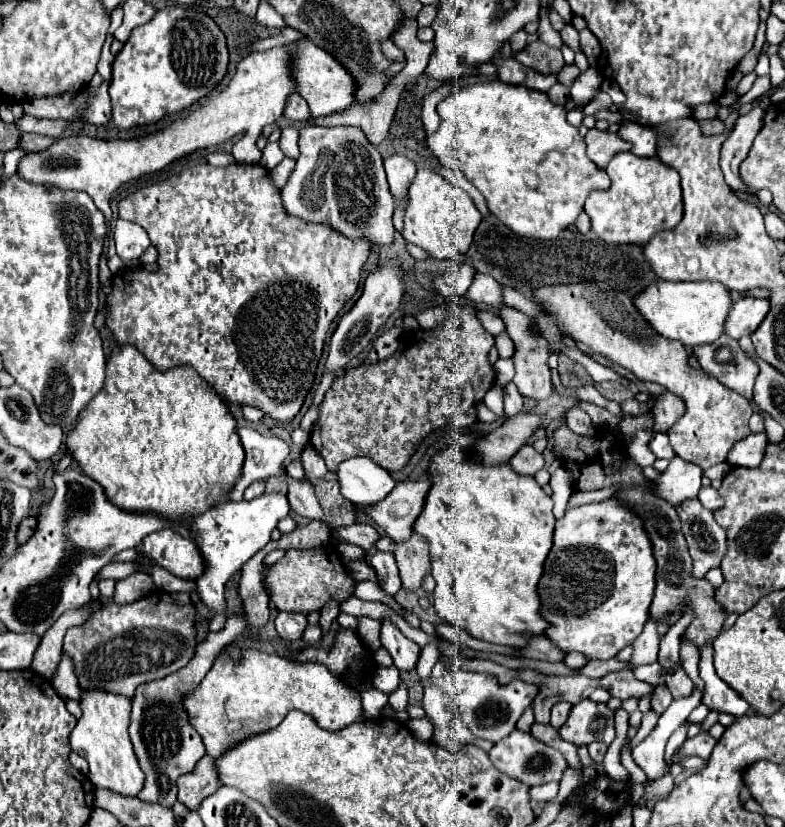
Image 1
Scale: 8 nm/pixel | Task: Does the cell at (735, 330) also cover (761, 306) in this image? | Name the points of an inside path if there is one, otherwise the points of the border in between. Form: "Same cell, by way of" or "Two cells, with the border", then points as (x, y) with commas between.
Same cell, by way of (746, 319)

